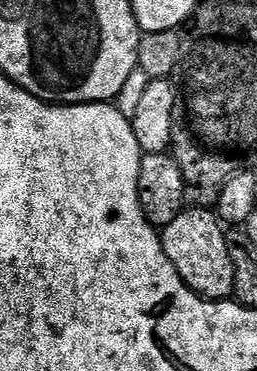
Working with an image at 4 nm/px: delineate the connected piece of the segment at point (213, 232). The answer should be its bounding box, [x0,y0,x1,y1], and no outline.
[162,207,234,300]

